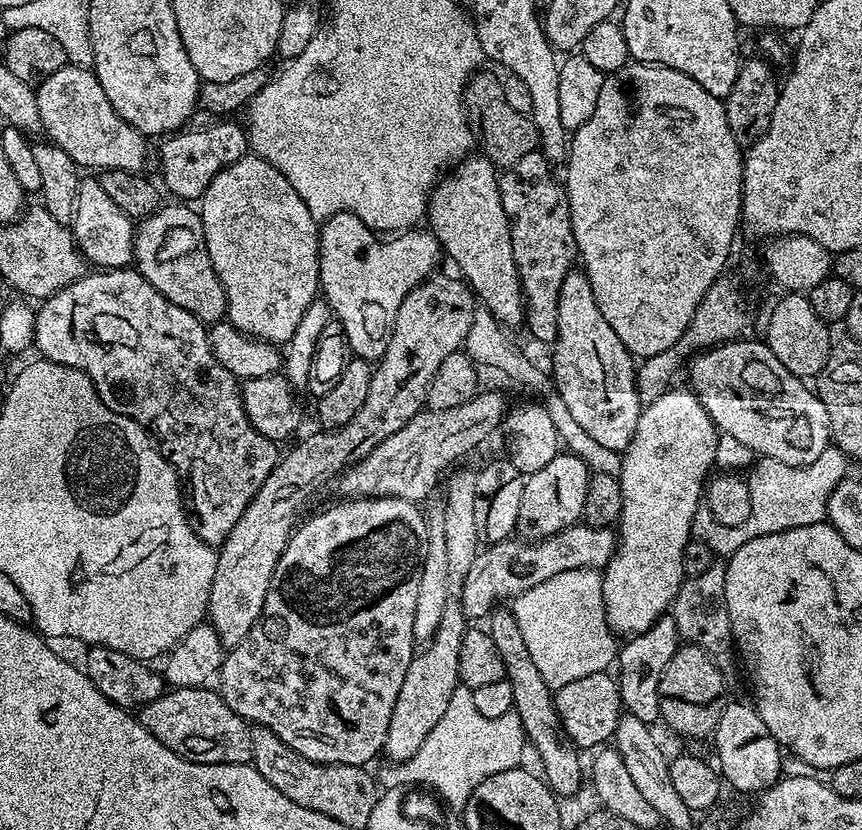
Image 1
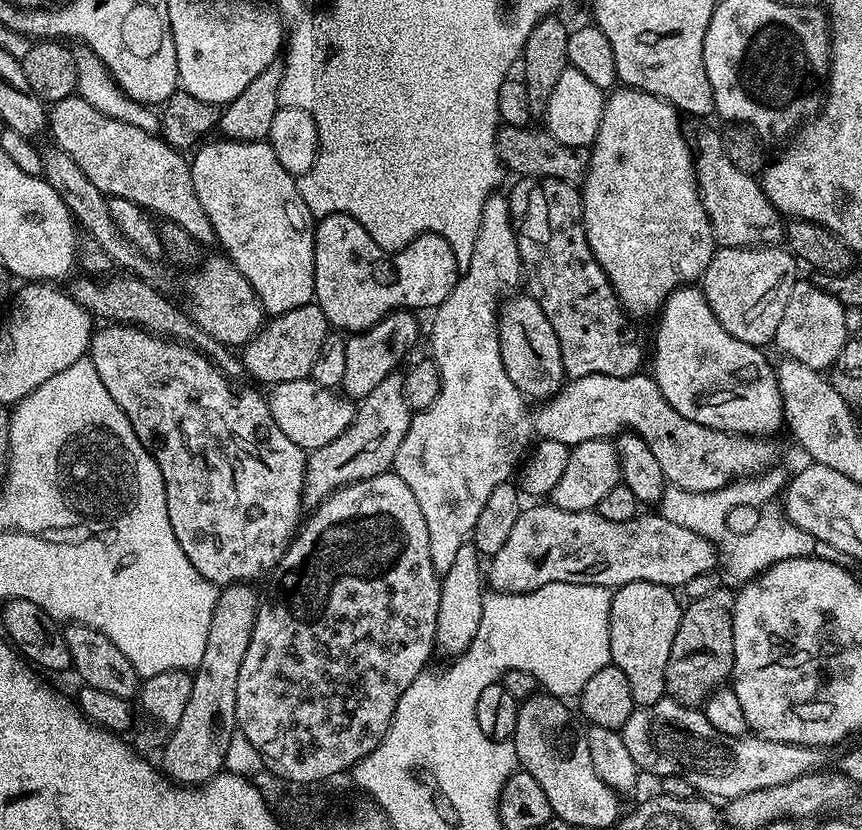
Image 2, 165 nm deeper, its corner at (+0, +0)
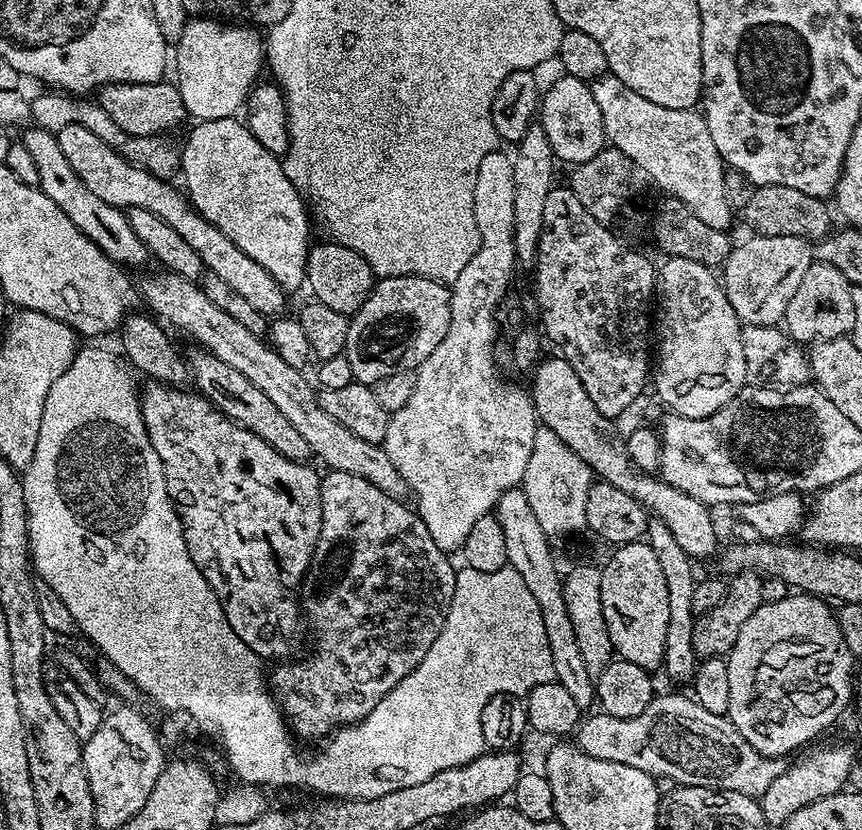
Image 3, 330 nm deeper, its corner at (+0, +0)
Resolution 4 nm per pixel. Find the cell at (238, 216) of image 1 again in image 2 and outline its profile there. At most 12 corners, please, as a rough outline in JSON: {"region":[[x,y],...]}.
{"region":[[265,141],[191,157],[219,251],[265,313],[313,303],[316,229]]}

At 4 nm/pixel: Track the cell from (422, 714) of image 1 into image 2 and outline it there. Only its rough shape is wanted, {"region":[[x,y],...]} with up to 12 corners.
{"region":[[475,544],[442,573],[436,648],[467,650],[482,622],[486,572]]}

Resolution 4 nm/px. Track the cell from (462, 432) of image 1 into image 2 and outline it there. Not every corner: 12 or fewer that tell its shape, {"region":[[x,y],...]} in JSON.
{"region":[[651,375],[569,379],[534,412],[566,445],[637,432],[665,481],[716,491],[775,439],[682,418]]}

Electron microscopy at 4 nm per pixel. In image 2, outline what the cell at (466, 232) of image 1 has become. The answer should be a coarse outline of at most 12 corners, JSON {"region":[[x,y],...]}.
{"region":[[530,294],[498,309],[502,366],[543,402],[565,383],[558,334]]}

